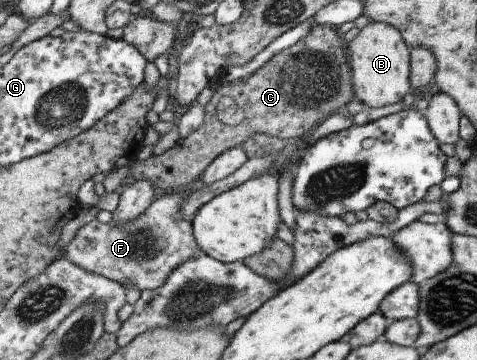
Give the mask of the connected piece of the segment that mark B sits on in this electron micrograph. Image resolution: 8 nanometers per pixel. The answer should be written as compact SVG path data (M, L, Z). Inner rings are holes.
M371 20L352 41L346 43L353 66L353 84L356 99L368 107L382 107L402 101L406 93L414 92L411 84L412 48L403 33L388 22Z

